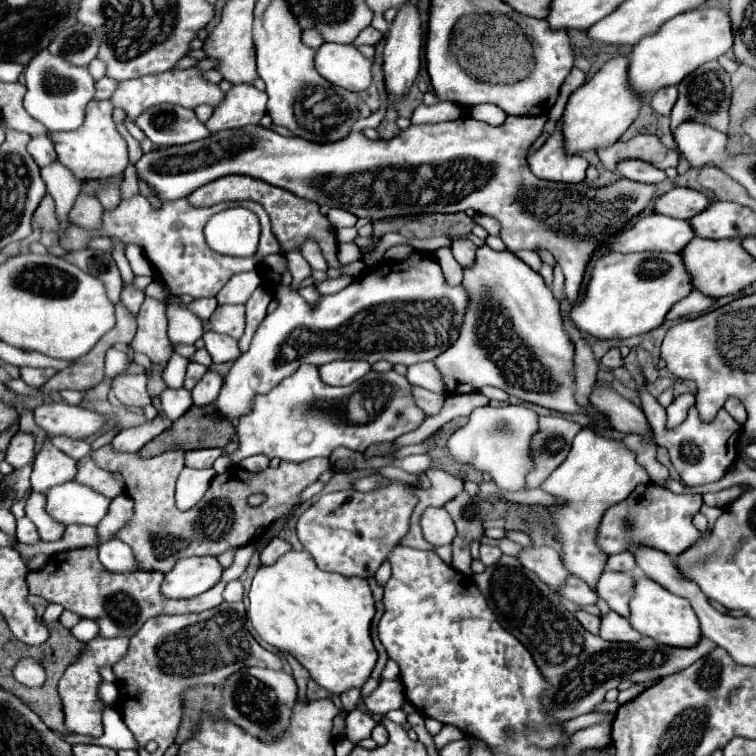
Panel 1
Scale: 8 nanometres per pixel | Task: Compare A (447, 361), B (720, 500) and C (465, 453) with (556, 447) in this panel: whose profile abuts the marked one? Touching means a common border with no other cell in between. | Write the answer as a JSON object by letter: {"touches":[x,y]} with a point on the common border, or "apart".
{"A":{"touches":[560,414]},"B":"apart","C":{"touches":[530,452]}}

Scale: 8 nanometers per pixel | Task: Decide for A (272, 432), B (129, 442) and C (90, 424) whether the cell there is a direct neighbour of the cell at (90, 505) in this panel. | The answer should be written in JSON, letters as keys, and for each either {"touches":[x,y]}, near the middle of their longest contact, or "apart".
{"A":"apart","B":"apart","C":"apart"}

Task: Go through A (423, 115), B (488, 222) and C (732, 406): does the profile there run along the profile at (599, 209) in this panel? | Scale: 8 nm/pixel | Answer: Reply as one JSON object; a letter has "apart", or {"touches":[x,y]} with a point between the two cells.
{"A":{"touches":[437,122]},"B":{"touches":[493,218]},"C":"apart"}

